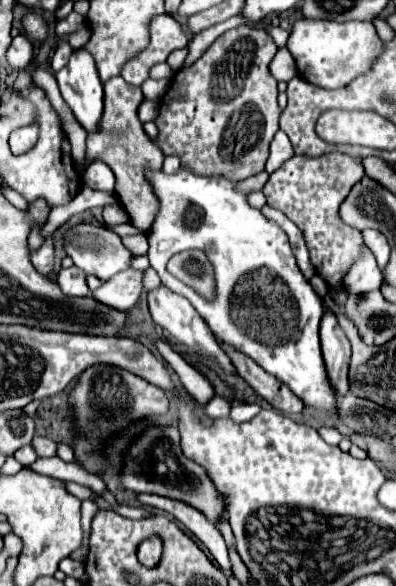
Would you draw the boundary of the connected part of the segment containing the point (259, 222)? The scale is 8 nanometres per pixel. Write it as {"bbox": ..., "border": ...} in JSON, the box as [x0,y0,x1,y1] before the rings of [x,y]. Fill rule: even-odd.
{"bbox":[146,168,338,416],"border":[[[182,168],[174,176],[154,170],[146,172],[146,176],[160,198],[154,232],[150,230],[148,234],[148,260],[162,284],[188,298],[216,336],[288,384],[304,404],[334,416],[338,400],[326,378],[318,338],[318,324],[324,314],[322,302],[310,282],[298,272],[286,234],[246,202],[246,196],[236,190],[238,182],[224,176],[202,178]],[[188,248],[204,250],[214,264],[218,292],[212,302],[198,296],[166,270],[168,260]],[[286,342],[292,346],[282,346]]]}

